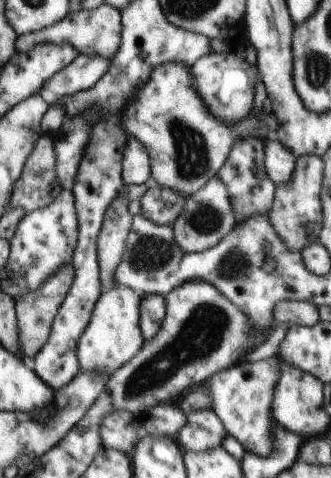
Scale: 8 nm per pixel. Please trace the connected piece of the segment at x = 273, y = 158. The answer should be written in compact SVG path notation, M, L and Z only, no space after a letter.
M279 139L264 143L264 169L276 191L291 180L296 159L296 156Z

